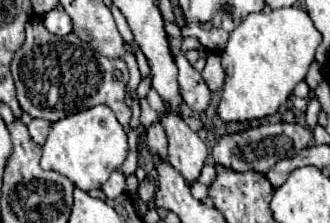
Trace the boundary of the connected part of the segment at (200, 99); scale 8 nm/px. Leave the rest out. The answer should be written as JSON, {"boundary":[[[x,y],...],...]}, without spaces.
{"boundary":[[[182,52],[176,56],[176,64],[178,64],[178,70],[180,70],[178,80],[180,80],[180,88],[182,88],[182,98],[184,98],[184,102],[186,102],[194,112],[206,110],[206,106],[210,104],[212,92],[210,92],[208,84],[204,82],[202,74],[190,66],[190,62],[182,56]]]}

